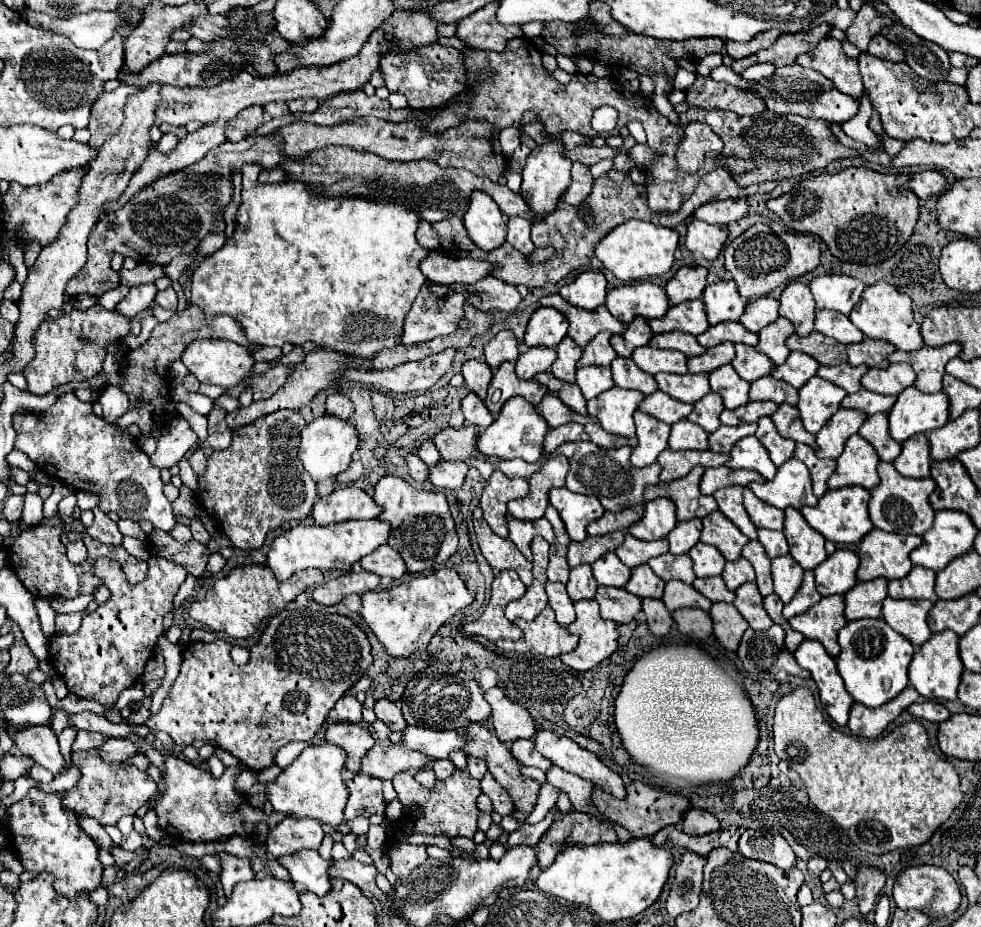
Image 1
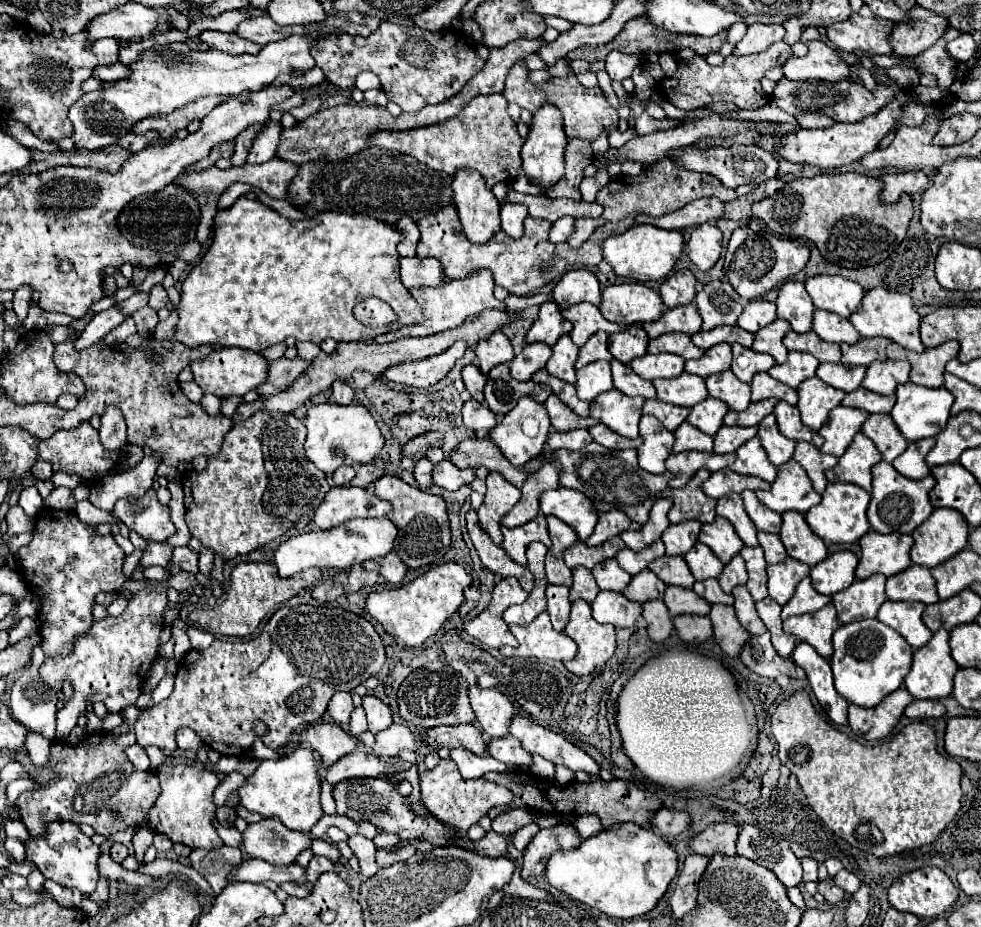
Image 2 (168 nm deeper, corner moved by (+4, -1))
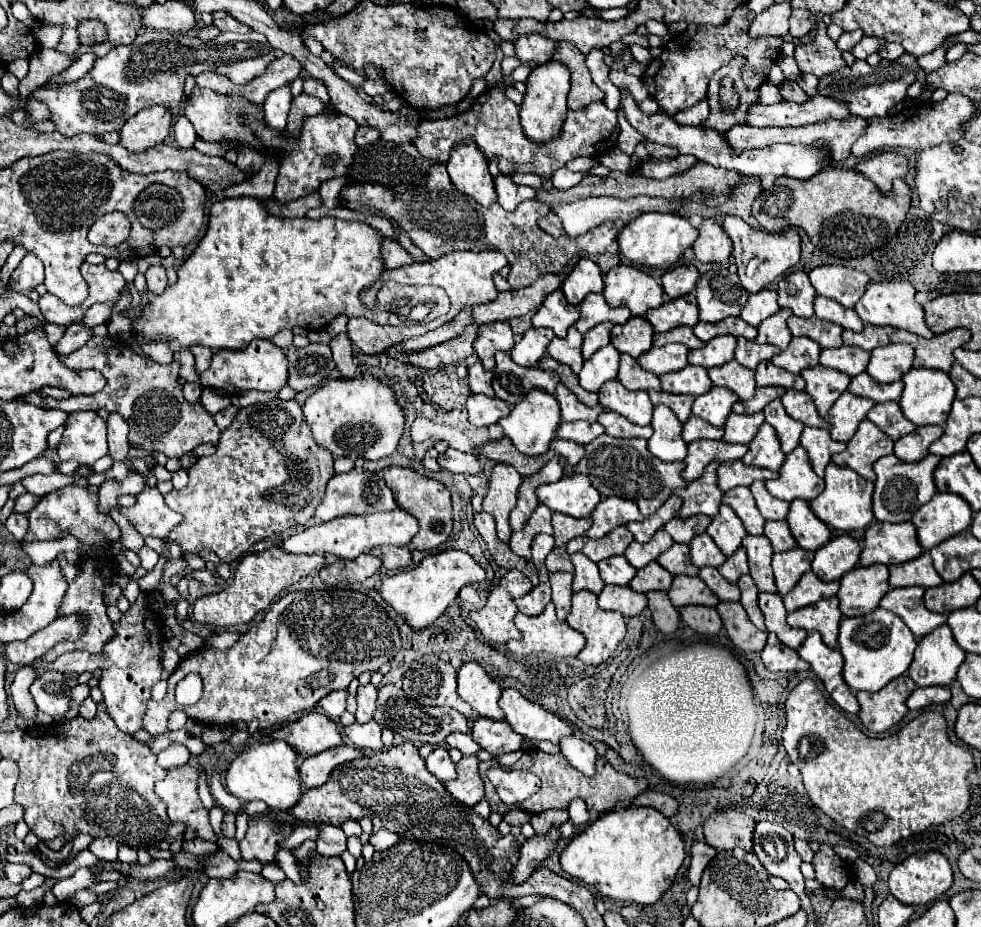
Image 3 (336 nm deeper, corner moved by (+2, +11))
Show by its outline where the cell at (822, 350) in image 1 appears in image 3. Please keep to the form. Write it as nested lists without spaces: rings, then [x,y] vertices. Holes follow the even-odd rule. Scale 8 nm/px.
[[[790,316],[788,328],[790,328],[792,336],[806,336],[806,338],[818,342],[822,348],[840,348],[842,346],[842,330],[844,328],[834,322],[830,324],[816,316],[812,316],[812,318]]]

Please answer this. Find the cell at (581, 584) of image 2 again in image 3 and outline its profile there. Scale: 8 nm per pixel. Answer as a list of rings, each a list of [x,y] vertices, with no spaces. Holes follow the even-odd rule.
[[[576,552],[570,558],[572,558],[572,564],[576,568],[574,582],[572,582],[574,592],[590,590],[590,592],[598,594],[604,588],[604,582],[602,582],[602,578],[598,574],[598,566],[586,554],[582,554],[582,552]]]

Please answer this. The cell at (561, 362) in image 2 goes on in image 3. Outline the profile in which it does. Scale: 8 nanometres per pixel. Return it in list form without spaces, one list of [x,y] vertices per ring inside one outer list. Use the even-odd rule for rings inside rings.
[[[572,326],[572,328],[568,330],[568,336],[566,336],[566,338],[554,338],[554,340],[548,344],[548,354],[550,354],[554,360],[570,366],[570,368],[578,374],[580,368],[582,368],[582,364],[584,364],[580,346],[582,346],[582,334]]]

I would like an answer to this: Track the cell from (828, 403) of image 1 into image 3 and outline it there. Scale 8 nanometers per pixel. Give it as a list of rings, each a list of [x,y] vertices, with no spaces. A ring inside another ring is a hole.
[[[820,364],[814,368],[802,370],[800,376],[806,380],[806,392],[812,396],[822,418],[828,416],[828,410],[832,408],[832,404],[838,400],[842,392],[846,392],[850,384],[848,374],[842,374],[834,368],[826,368]]]

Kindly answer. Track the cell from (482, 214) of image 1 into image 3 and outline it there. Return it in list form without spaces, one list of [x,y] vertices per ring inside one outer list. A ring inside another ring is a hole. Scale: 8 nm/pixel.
[[[462,142],[456,144],[450,152],[450,160],[446,164],[452,184],[472,196],[482,206],[490,206],[496,202],[496,190],[494,190],[494,178],[488,172],[488,160],[474,146],[474,142]]]

